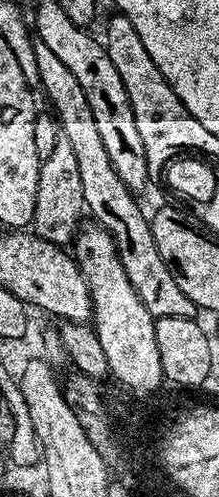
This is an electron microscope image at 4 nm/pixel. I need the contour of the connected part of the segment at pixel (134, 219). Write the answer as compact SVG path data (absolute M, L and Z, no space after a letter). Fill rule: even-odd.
M35 40L36 71L40 71L38 85L50 96L49 108L56 118L61 136L72 143L72 151L80 167L80 179L84 186L86 209L95 222L112 235L116 243L116 251L120 255L120 263L124 263L124 271L144 307L155 319L160 317L194 317L196 307L184 291L176 283L172 271L160 259L160 251L156 251L156 239L152 239L150 217L142 214L138 206L135 190L130 189L112 167L112 159L108 157L108 150L100 139L100 131L96 128L96 119L92 116L92 107L88 107L88 99L84 99L84 90L80 83L64 63L51 51L44 47L44 43Z

